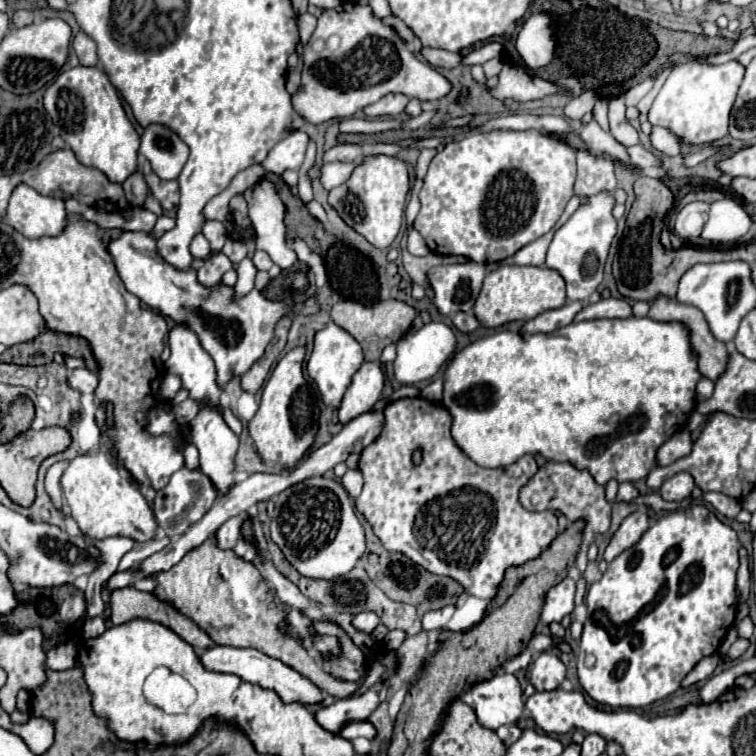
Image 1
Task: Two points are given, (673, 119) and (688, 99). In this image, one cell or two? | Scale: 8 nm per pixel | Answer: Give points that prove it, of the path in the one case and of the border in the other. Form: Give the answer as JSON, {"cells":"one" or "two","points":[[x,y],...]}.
{"cells":"one","points":[[676,109]]}

